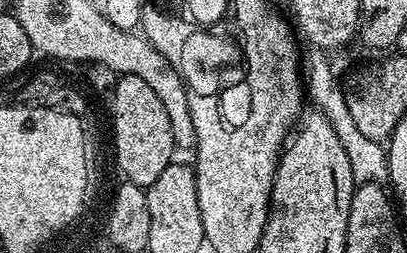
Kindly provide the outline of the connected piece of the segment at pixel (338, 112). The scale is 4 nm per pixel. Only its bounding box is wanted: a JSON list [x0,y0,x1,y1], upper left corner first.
[302,47,388,185]

